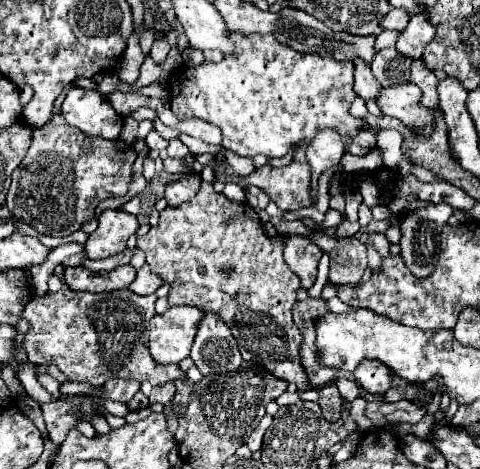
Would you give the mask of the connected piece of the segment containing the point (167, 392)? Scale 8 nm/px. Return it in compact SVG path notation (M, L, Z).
M168 382L165 385L155 386L149 396L149 405L159 403L165 406L168 401L172 399L172 395L175 395L175 392L176 387L173 382Z

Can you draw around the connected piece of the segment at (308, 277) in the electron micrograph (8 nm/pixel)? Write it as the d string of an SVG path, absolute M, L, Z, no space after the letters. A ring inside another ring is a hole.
M290 235L286 239L284 255L286 255L288 267L292 269L294 275L298 275L302 287L310 289L316 281L318 264L324 251L318 245L314 245L310 239Z

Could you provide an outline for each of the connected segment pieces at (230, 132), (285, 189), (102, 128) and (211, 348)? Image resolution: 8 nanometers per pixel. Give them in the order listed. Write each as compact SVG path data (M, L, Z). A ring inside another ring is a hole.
M228 31L230 41L234 43L234 55L226 55L220 63L204 61L198 67L182 67L178 77L170 79L170 109L178 119L198 117L204 119L222 131L222 147L234 151L242 157L282 157L290 151L290 145L298 145L296 159L306 159L306 143L326 127L336 129L344 145L358 133L360 119L354 119L348 109L356 99L352 83L354 83L354 67L350 61L336 61L334 57L320 57L310 53L298 53L284 43L278 43L274 35L242 35Z
M292 161L290 165L286 167L272 167L272 165L264 165L260 169L256 169L252 175L244 177L242 179L242 185L248 187L248 185L256 185L260 187L264 193L270 195L270 199L282 209L282 211L294 211L294 209L300 209L300 207L310 207L312 205L312 199L308 195L308 189L310 189L310 165L304 161Z
M72 87L62 103L64 119L90 137L118 139L124 119L112 109L112 105L92 89Z
M206 313L202 317L202 323L198 327L198 333L196 333L196 339L194 339L194 345L192 345L192 353L190 353L194 365L198 367L198 371L202 375L214 375L214 373L222 375L222 371L238 371L240 365L242 365L242 355L234 353L234 357L228 359L228 351L238 351L234 335L226 327L226 323L222 323L218 313Z

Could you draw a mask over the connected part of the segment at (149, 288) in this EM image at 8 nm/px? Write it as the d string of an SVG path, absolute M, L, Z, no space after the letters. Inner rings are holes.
M142 267L136 273L136 279L130 283L130 291L134 291L136 295L152 295L156 293L156 289L162 285L162 279L150 271L150 267Z

